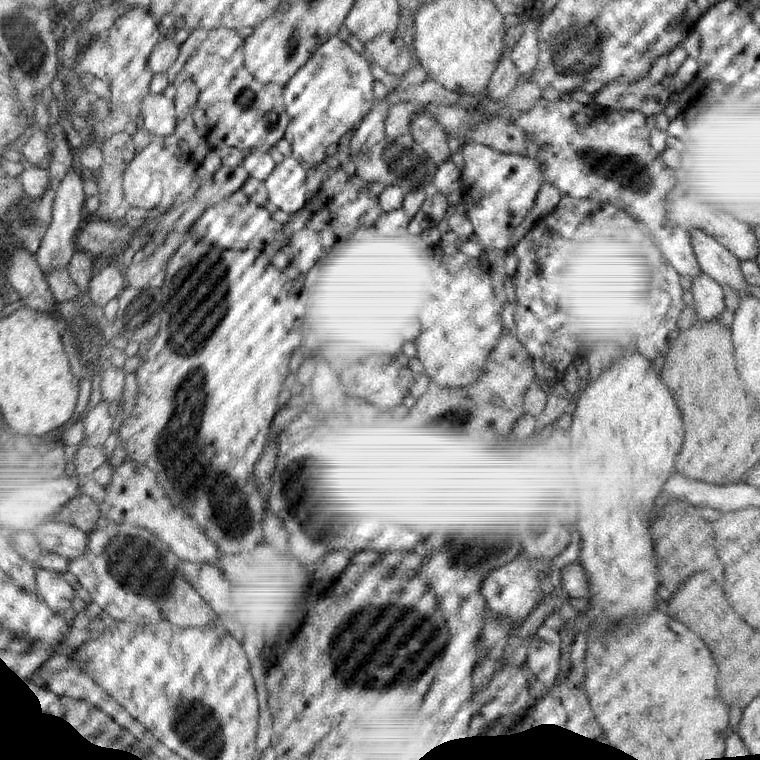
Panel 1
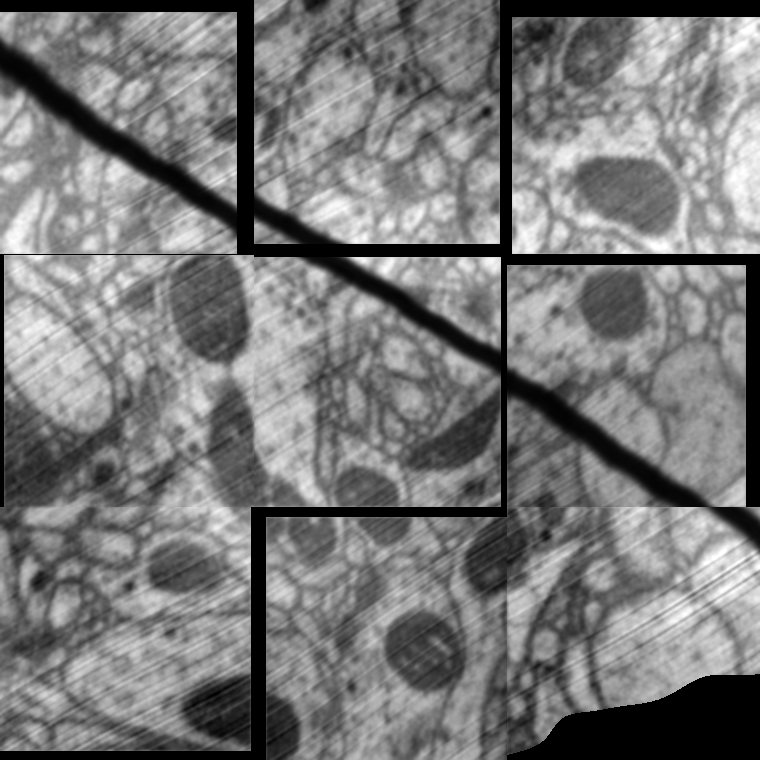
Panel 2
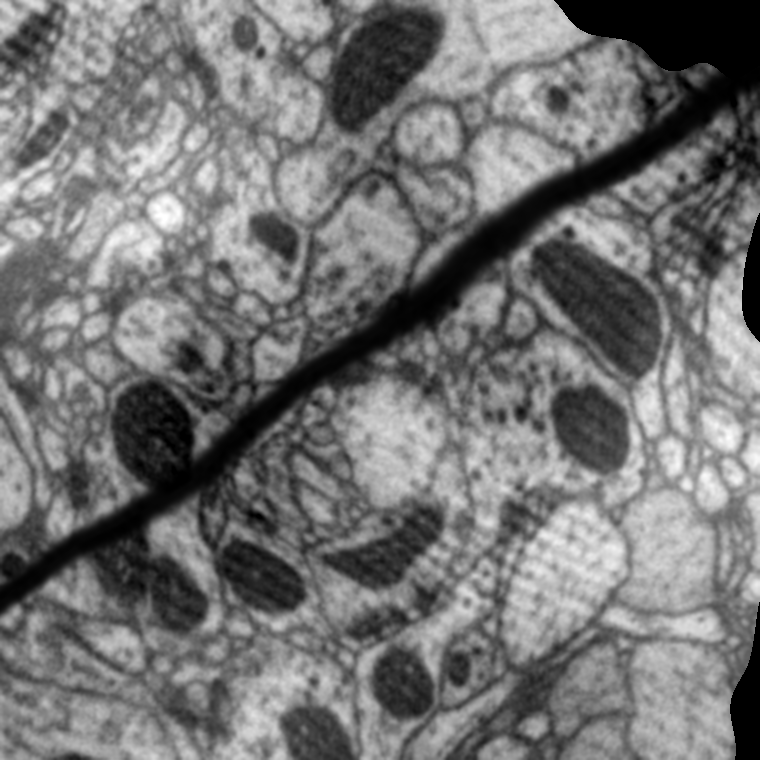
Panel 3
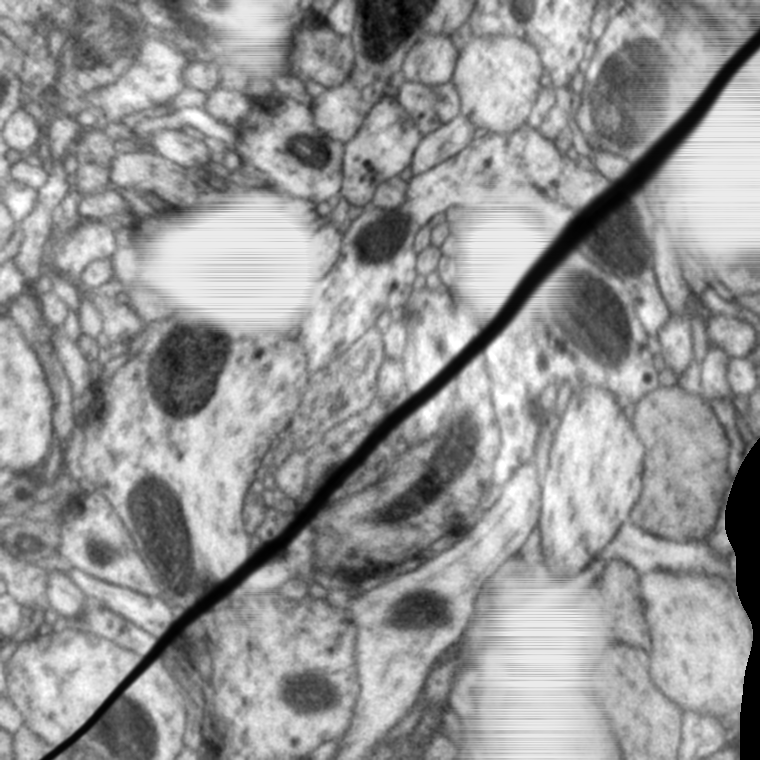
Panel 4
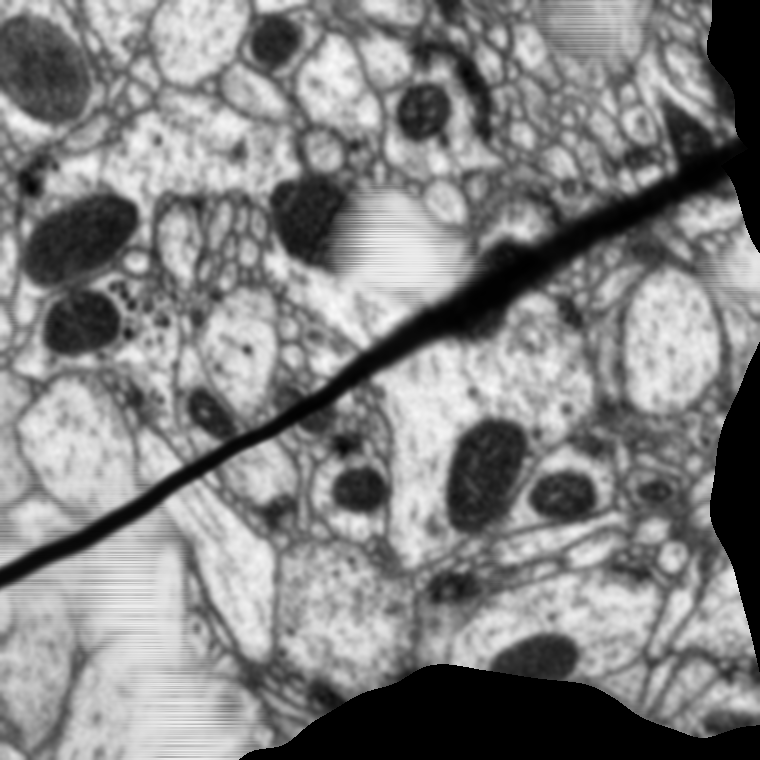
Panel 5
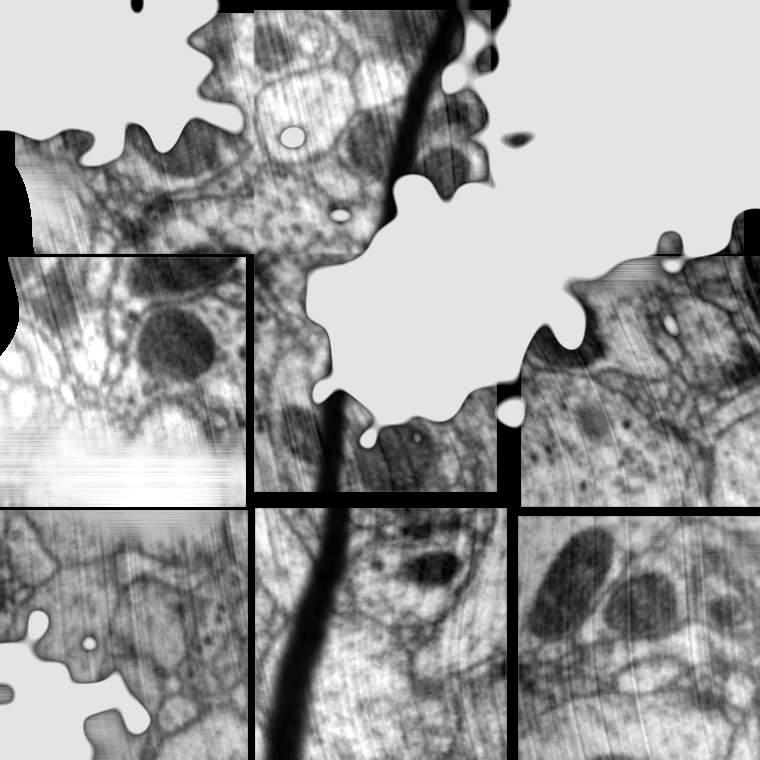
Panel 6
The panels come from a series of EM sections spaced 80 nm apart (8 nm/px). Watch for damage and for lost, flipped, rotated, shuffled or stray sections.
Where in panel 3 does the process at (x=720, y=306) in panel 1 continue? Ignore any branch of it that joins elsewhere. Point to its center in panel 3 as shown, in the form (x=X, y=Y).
(x=671, y=453)

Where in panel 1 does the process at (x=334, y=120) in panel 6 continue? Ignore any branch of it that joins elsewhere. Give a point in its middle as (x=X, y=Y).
(x=458, y=38)

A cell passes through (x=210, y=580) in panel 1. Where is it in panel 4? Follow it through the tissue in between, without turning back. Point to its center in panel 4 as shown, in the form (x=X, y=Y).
(x=155, y=616)

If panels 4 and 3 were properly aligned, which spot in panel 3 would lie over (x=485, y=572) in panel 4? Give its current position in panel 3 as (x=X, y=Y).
(x=450, y=649)

